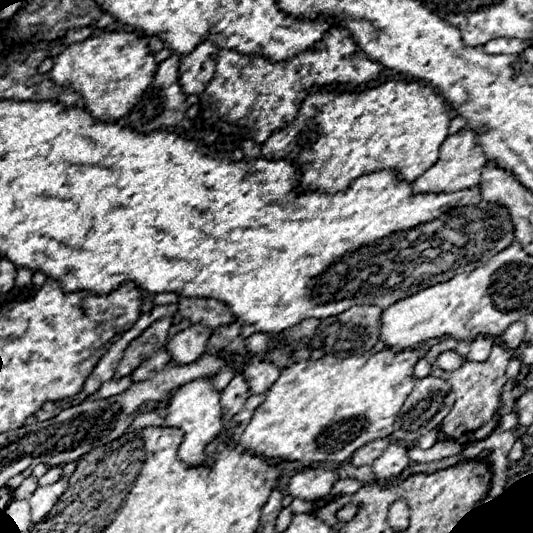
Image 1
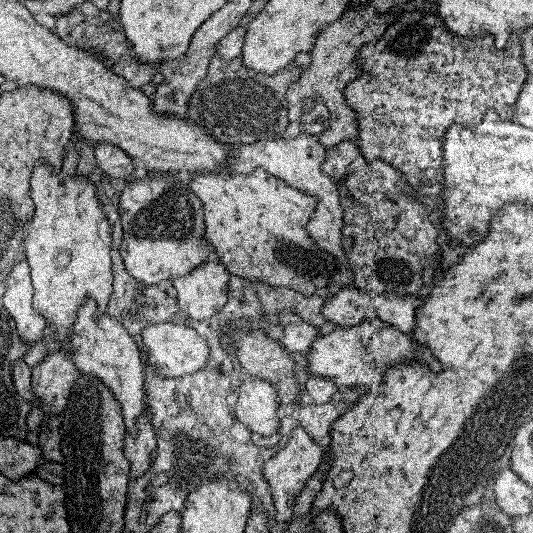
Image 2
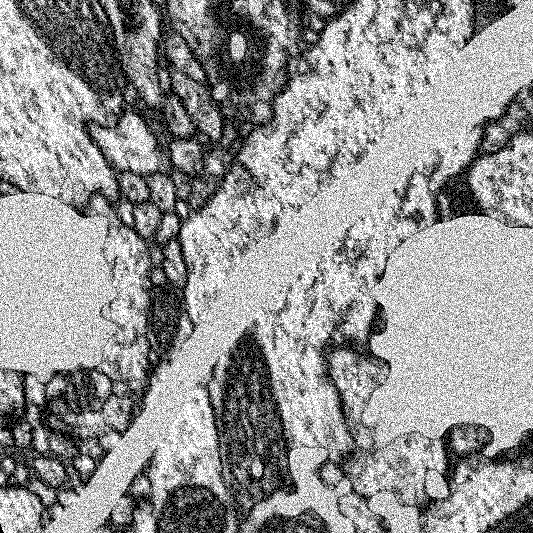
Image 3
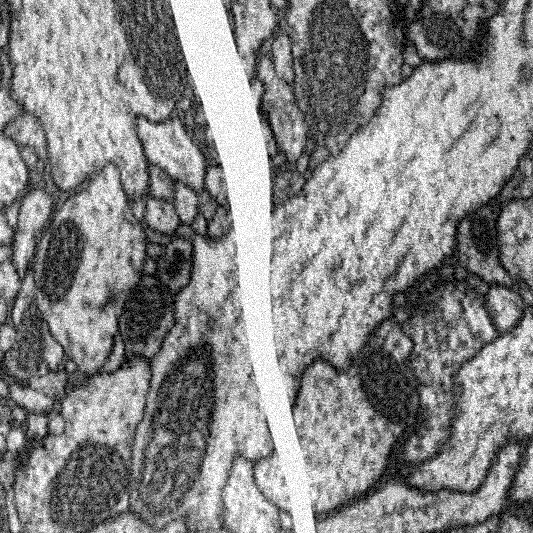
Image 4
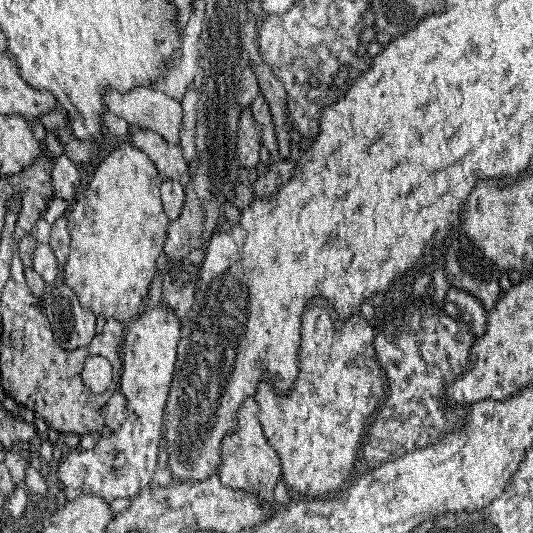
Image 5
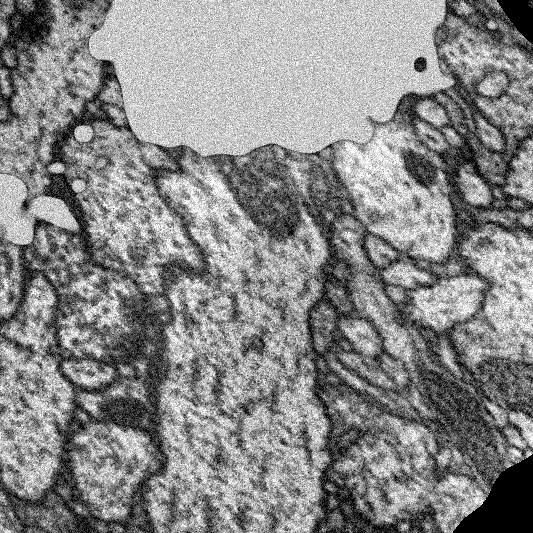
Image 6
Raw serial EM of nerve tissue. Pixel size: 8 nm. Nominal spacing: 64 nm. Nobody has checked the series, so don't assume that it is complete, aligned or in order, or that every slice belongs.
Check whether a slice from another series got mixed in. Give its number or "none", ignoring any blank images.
2

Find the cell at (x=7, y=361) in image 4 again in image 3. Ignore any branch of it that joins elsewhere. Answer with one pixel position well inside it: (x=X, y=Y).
(x=88, y=391)

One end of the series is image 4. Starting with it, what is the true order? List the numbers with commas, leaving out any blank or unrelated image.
4, 3, 1, 6, 5

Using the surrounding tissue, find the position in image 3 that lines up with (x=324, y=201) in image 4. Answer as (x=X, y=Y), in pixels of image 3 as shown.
(x=261, y=174)

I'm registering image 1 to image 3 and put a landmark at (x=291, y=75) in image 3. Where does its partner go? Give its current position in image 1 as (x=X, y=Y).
(x=83, y=278)

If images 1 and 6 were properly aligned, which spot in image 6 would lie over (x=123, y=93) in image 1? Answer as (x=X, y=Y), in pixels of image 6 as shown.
(x=125, y=441)

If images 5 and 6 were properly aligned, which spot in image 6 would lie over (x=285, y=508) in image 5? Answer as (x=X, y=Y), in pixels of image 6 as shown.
(x=88, y=103)

